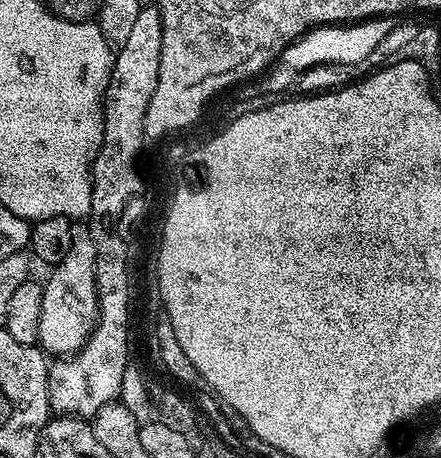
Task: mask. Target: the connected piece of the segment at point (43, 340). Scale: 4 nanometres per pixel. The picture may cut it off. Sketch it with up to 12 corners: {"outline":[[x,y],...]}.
{"outline":[[98,243],[72,245],[42,287],[38,341],[76,354],[98,325]]}

